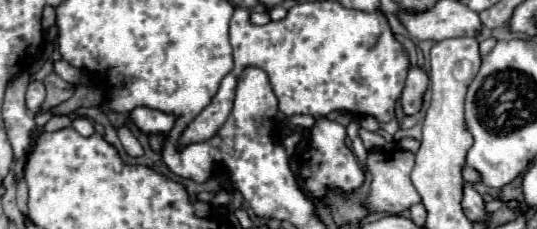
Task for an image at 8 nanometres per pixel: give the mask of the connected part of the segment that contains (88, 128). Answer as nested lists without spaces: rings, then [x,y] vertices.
[[[77,117],[73,119],[72,127],[84,137],[89,137],[95,132],[93,123],[84,117]]]

